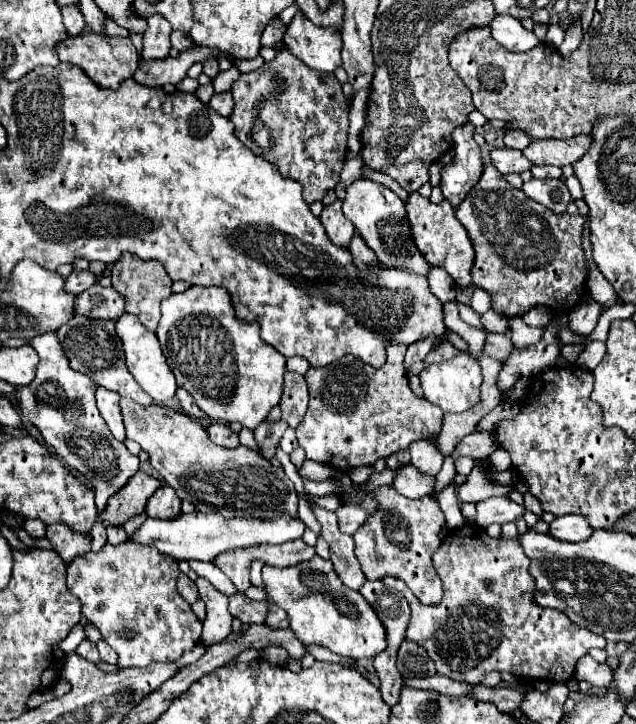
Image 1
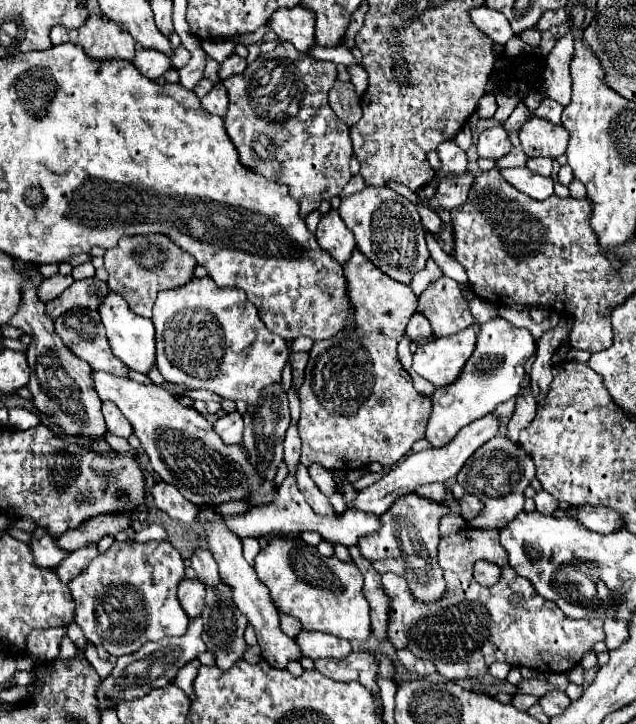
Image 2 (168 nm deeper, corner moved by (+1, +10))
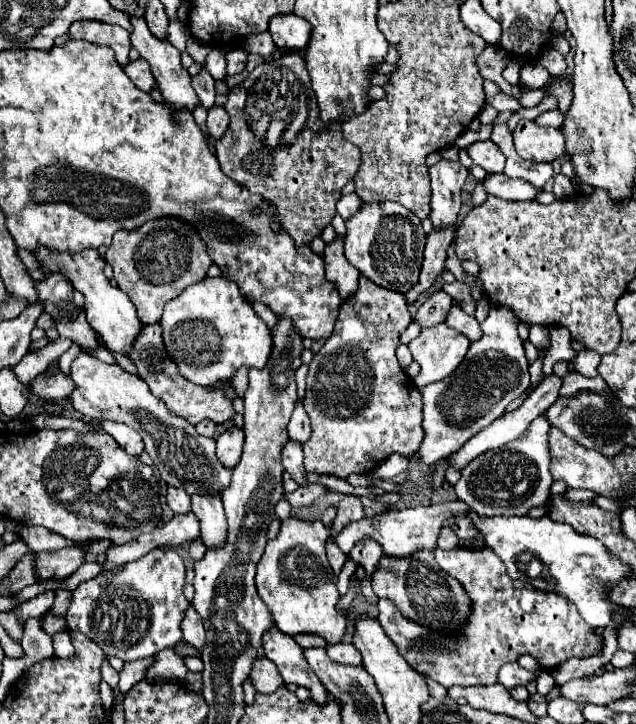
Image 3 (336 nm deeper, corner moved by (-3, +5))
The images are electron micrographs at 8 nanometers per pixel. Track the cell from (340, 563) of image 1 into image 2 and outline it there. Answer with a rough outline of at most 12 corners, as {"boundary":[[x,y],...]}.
{"boundary":[[298,466],[298,488],[318,516],[340,516]]}

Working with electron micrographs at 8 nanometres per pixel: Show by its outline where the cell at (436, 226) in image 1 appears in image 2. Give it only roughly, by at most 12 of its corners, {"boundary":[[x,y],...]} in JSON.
{"boundary":[[442,222],[432,238],[440,248],[454,256],[452,224]]}

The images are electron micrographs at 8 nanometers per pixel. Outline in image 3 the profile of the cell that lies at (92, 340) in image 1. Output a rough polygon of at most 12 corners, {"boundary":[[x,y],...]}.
{"boundary":[[60,273],[38,281],[38,303],[54,317],[60,337],[98,347],[86,313],[72,301]]}

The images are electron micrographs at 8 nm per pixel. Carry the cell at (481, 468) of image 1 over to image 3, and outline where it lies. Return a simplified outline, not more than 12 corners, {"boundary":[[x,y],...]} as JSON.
{"boundary":[[550,423],[476,457],[454,485],[482,517],[550,497]]}

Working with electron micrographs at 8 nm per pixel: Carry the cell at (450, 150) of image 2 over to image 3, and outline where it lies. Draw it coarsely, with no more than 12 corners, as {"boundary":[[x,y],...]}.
{"boundary":[[440,159],[430,167],[434,229],[454,227],[468,169]]}

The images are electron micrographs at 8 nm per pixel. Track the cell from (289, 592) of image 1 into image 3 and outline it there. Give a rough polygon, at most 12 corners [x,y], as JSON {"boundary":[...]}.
{"boundary":[[284,519],[256,565],[282,633],[338,643],[322,521]]}

